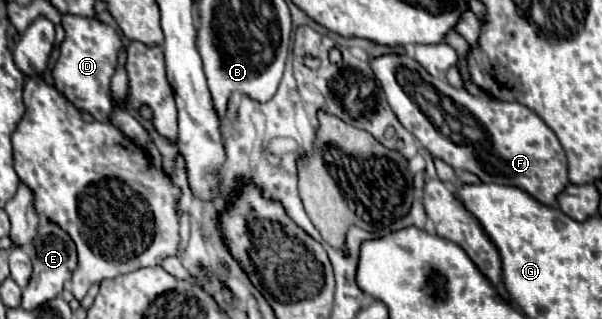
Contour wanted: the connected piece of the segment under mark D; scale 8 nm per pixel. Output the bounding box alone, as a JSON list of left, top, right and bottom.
[53,16,121,122]

